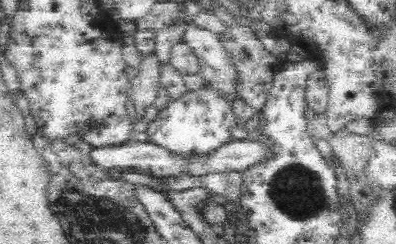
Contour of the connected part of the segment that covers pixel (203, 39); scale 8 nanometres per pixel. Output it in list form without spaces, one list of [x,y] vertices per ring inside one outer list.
[[[191,22],[185,26],[181,42],[189,46],[197,56],[199,74],[206,79],[207,86],[231,95],[235,91],[236,72],[230,64],[230,57],[225,55],[218,36]]]

